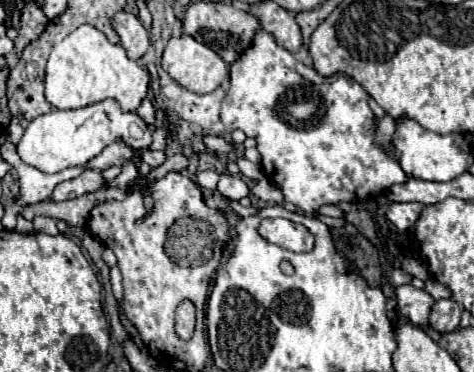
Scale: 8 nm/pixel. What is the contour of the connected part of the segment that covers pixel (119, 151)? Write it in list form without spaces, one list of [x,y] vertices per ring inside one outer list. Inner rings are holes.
[[[117,139],[115,143],[107,145],[95,159],[91,159],[87,163],[87,167],[89,169],[97,169],[97,171],[103,171],[103,169],[107,169],[111,165],[121,167],[125,161],[129,161],[133,157],[133,153],[135,151],[131,147],[127,147],[127,143],[123,143],[121,139]]]

